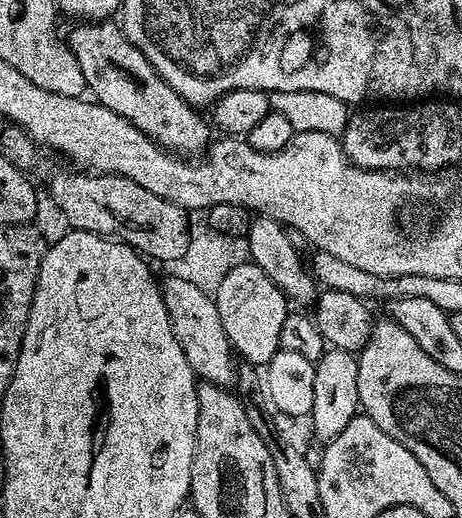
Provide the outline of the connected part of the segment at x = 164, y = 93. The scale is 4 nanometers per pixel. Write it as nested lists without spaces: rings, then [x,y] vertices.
[[[111,20],[84,21],[74,25],[74,29],[67,36],[70,51],[80,65],[80,71],[84,74],[86,88],[93,100],[112,109],[125,120],[132,122],[141,132],[148,136],[154,143],[160,144],[167,150],[173,150],[177,154],[186,157],[196,157],[203,154],[211,142],[212,132],[209,122],[199,116],[199,110],[193,104],[184,101],[182,97],[167,82],[165,82],[155,67],[123,34],[121,26]]]

